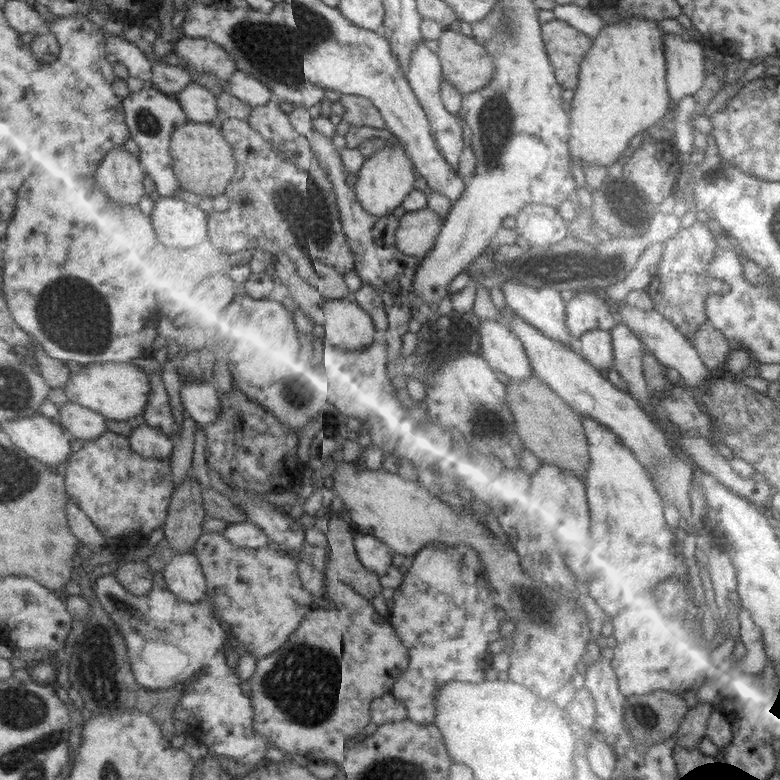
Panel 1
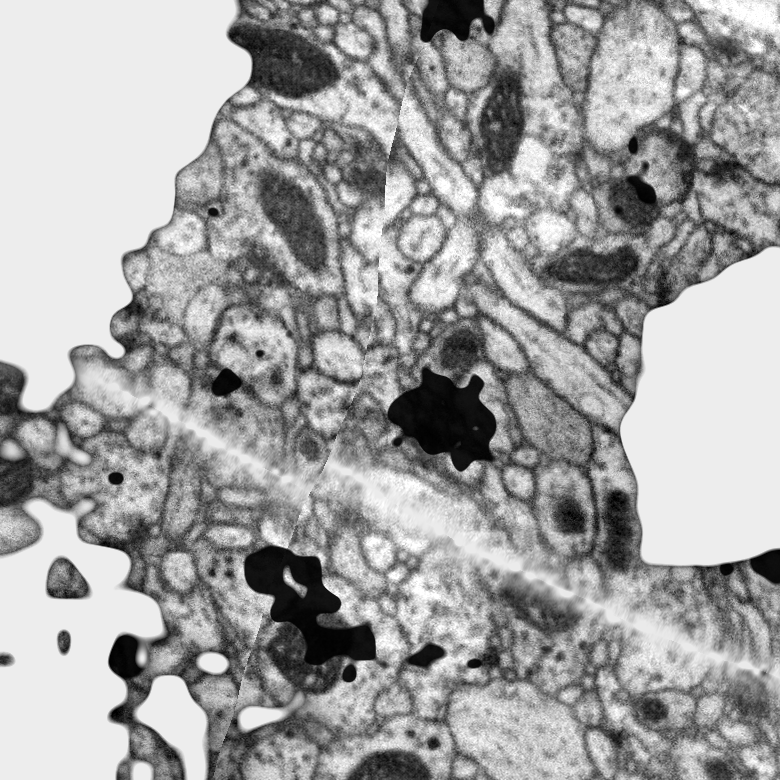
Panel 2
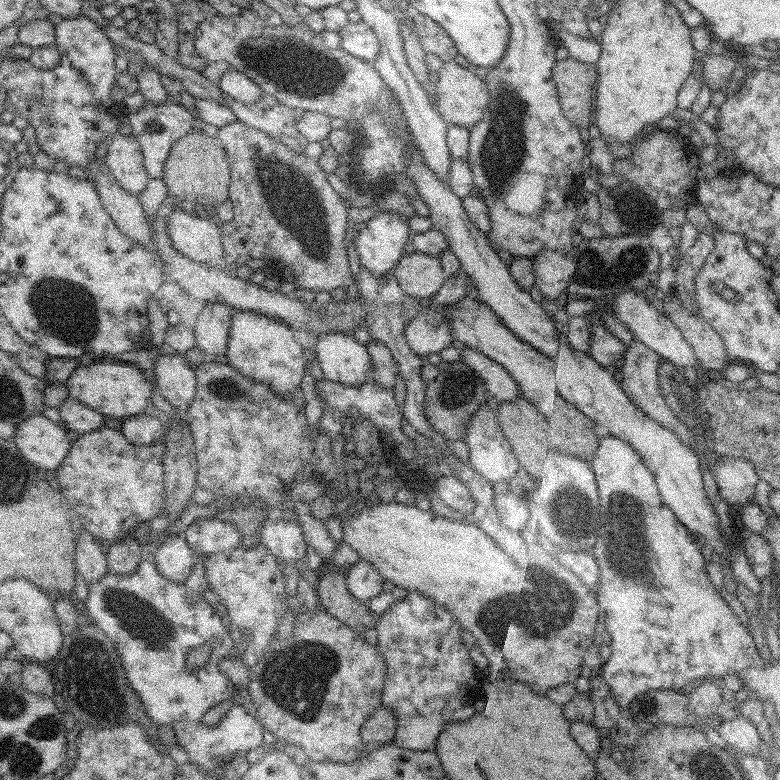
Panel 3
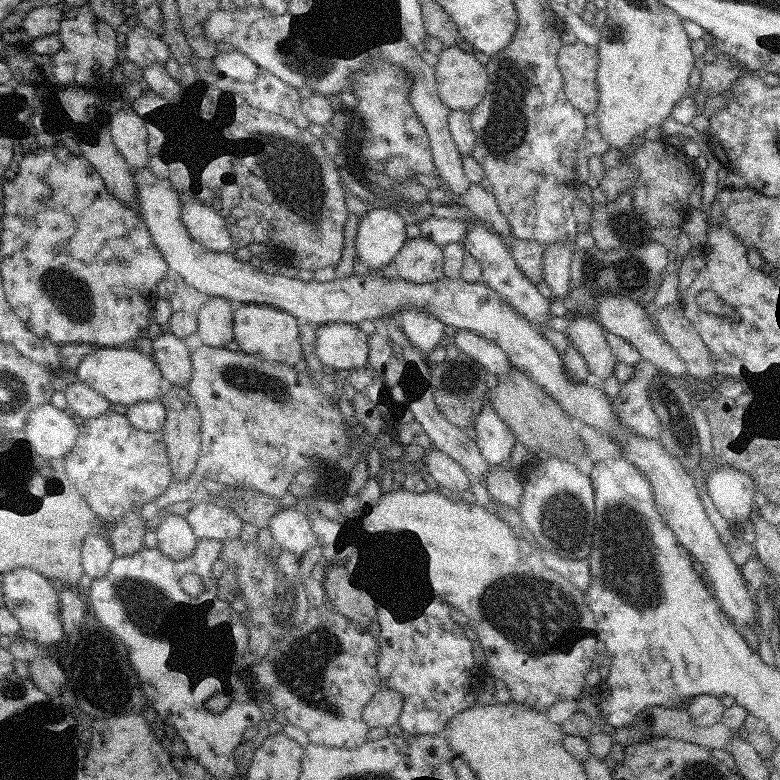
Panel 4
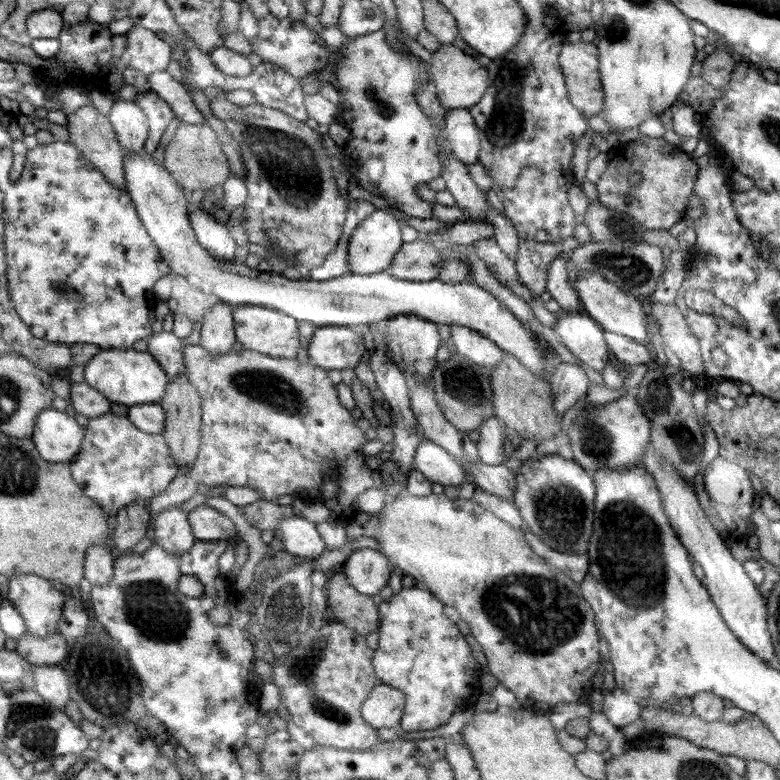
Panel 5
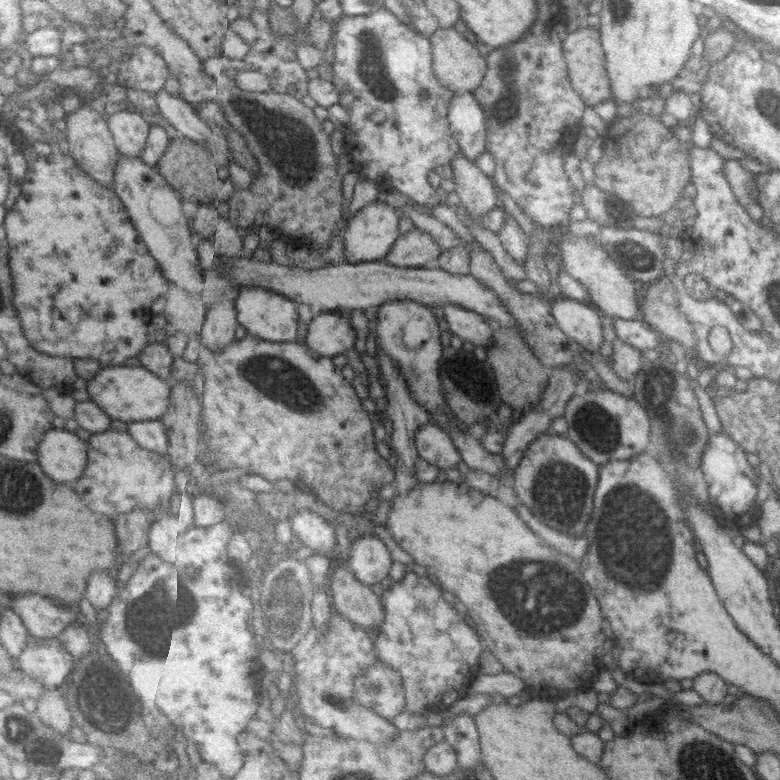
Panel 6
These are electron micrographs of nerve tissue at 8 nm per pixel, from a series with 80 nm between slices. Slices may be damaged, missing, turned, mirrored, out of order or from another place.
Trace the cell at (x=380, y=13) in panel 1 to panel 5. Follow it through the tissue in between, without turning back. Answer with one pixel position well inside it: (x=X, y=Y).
(x=359, y=17)

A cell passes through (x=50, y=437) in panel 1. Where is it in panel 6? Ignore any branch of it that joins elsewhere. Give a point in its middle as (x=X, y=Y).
(x=64, y=457)

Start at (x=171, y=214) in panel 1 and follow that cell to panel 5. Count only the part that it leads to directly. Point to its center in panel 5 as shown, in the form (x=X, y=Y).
(x=211, y=234)

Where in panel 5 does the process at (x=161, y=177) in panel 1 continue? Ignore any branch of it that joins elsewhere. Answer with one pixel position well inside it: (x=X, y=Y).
(x=159, y=113)

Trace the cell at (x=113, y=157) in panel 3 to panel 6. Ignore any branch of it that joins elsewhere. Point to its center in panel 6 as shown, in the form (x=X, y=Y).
(x=131, y=131)

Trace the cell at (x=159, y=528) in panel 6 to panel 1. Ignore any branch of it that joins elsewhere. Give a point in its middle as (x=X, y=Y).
(x=183, y=574)

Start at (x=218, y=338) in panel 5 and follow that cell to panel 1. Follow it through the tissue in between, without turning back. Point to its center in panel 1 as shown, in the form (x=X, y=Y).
(x=214, y=294)

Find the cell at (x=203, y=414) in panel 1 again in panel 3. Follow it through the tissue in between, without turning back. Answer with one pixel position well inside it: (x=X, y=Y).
(x=177, y=384)

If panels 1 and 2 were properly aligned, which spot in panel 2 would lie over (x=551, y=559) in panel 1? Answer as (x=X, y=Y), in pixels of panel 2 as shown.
(x=539, y=550)

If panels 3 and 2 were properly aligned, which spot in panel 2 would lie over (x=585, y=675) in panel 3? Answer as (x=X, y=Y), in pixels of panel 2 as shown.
(x=595, y=677)

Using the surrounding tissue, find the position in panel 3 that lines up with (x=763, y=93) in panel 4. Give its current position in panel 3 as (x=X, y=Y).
(x=766, y=78)

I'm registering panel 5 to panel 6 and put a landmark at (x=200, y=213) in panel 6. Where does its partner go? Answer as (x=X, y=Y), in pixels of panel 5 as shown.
(x=201, y=198)

